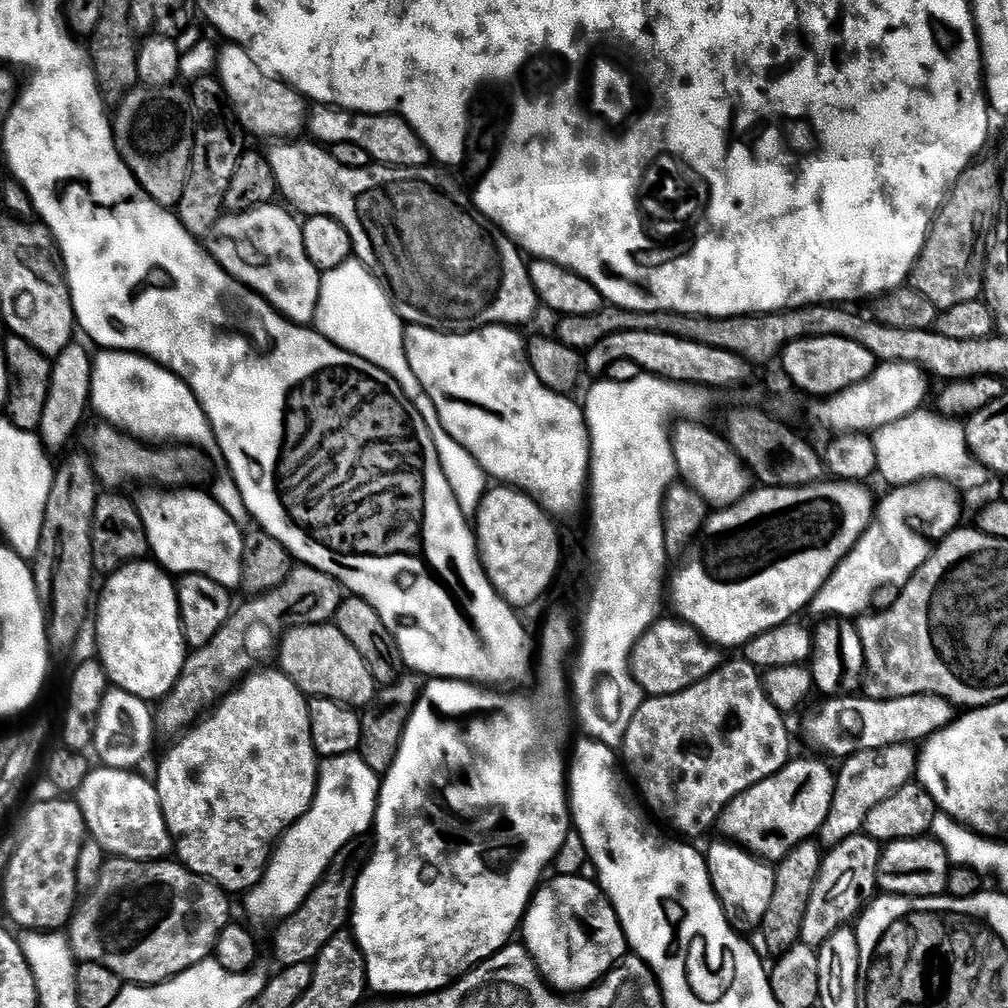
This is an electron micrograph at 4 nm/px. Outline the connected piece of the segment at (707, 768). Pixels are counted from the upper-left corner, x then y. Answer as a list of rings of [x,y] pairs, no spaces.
[[[745,658],[729,664],[727,661],[714,674],[678,694],[645,699],[638,714],[634,714],[622,745],[622,760],[638,792],[640,787],[642,800],[644,795],[647,811],[661,825],[669,824],[676,831],[673,833],[684,838],[702,835],[717,823],[720,813],[735,796],[741,796],[750,786],[770,778],[789,763],[786,716],[764,691],[761,677],[757,667]]]

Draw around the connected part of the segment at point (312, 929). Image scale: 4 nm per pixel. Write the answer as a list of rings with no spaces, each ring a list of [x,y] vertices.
[[[361,838],[346,842],[338,854],[334,854],[332,864],[324,871],[319,884],[313,888],[307,898],[298,906],[295,914],[279,925],[276,932],[276,956],[283,967],[295,964],[312,964],[320,951],[349,923],[352,914],[352,896],[356,893],[356,883],[360,873],[372,857],[372,844]]]

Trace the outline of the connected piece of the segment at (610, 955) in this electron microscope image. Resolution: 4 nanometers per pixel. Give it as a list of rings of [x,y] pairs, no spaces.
[[[579,874],[556,876],[549,884],[548,881],[541,883],[524,913],[522,936],[523,932],[522,943],[536,964],[536,971],[560,994],[580,994],[599,984],[629,951],[628,939],[624,937],[618,914],[603,888],[596,880],[587,880]]]

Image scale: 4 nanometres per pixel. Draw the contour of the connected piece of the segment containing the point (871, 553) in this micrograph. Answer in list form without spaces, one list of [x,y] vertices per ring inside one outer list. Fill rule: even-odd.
[[[916,480],[912,484],[893,487],[889,492],[889,496],[881,504],[879,501],[875,509],[873,524],[812,599],[810,608],[817,612],[817,617],[859,618],[871,613],[874,608],[872,599],[883,592],[899,593],[931,558],[933,542],[955,532],[961,523],[962,492],[949,480]]]

